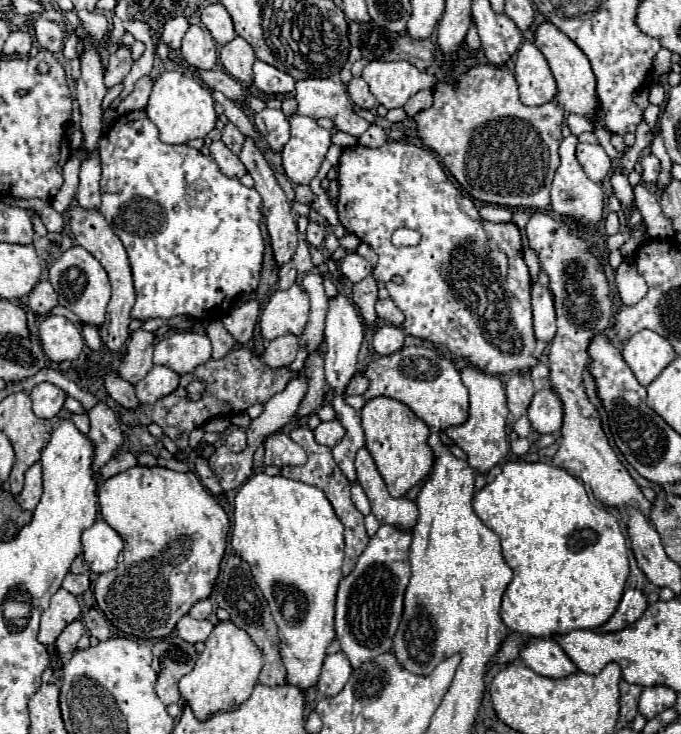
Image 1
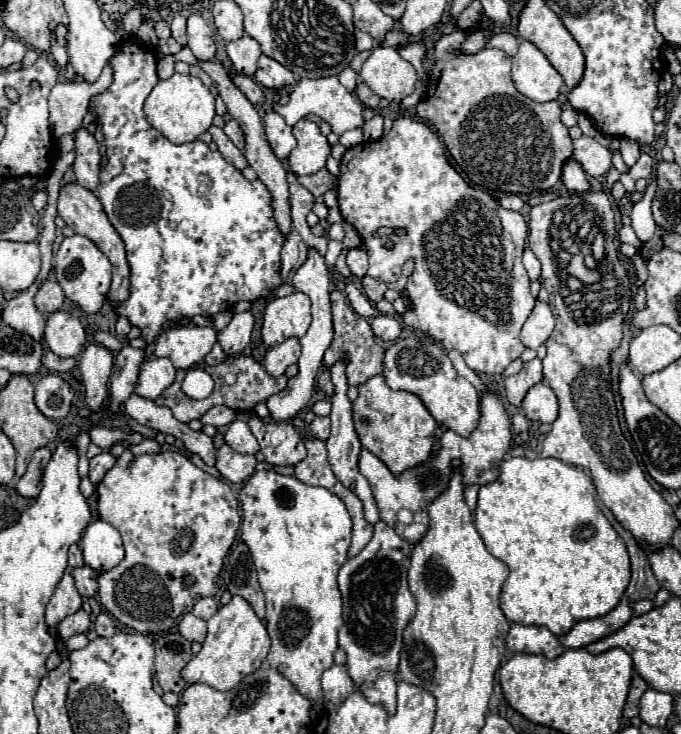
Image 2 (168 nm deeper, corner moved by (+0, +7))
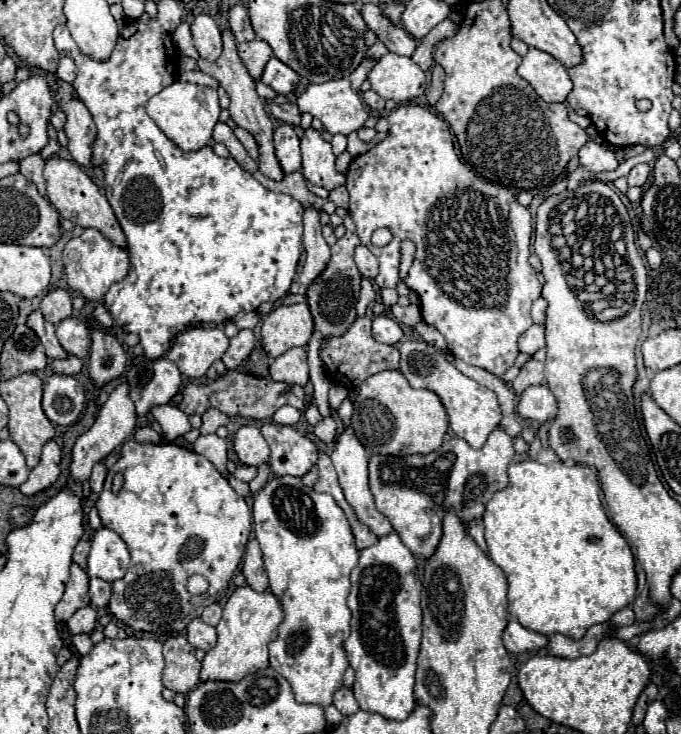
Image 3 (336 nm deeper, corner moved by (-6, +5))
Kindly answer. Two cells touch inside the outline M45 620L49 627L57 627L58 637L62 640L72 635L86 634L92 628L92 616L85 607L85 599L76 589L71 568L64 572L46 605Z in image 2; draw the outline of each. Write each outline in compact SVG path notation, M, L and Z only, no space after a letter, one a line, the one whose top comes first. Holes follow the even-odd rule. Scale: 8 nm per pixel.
M67 568L48 605L46 605L46 623L49 627L54 628L59 625L62 619L73 615L83 607L85 607L85 599L81 598L76 589L71 568Z
M86 607L80 608L73 615L62 619L57 627L57 633L62 640L69 639L72 635L86 634L92 628L92 616Z

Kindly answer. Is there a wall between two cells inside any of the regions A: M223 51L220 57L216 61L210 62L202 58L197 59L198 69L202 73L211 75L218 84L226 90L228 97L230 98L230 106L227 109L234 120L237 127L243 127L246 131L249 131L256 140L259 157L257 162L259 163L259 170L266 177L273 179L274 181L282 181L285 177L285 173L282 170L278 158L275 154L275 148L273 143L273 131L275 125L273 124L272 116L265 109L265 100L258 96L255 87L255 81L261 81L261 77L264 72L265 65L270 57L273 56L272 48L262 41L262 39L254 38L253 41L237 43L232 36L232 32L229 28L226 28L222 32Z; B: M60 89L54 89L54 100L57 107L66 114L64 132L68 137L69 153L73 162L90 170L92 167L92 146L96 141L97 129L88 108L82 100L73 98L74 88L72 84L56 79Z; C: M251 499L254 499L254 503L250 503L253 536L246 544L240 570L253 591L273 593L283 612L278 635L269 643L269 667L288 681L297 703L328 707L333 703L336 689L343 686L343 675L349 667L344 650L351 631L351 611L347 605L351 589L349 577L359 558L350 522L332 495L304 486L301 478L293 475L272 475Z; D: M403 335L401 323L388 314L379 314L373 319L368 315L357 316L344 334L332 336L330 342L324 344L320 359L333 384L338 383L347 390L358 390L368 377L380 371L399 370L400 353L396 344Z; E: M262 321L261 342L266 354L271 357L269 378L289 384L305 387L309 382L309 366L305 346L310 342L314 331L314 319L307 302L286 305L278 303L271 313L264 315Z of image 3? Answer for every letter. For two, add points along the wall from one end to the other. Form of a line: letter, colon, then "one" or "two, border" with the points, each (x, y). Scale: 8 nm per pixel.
A: two, border (237, 43), (237, 55), (247, 72), (255, 80)
B: one
C: two, border (253, 535), (261, 551), (269, 589)
D: two, border (373, 319), (371, 321), (371, 335), (379, 342), (395, 345)
E: two, border (304, 347), (293, 346), (271, 360)

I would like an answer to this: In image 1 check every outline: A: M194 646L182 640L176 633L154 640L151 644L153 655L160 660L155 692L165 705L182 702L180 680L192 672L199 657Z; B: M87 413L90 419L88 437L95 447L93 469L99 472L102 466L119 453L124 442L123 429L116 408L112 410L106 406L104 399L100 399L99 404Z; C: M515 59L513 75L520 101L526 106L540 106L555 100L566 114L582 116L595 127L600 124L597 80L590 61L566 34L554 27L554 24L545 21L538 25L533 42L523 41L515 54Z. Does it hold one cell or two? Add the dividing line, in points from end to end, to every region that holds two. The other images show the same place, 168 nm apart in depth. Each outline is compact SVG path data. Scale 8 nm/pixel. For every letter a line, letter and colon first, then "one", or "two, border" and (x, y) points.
A: one
B: one
C: two, border (533, 40), (533, 43), (547, 61), (547, 66), (555, 81), (555, 99)

